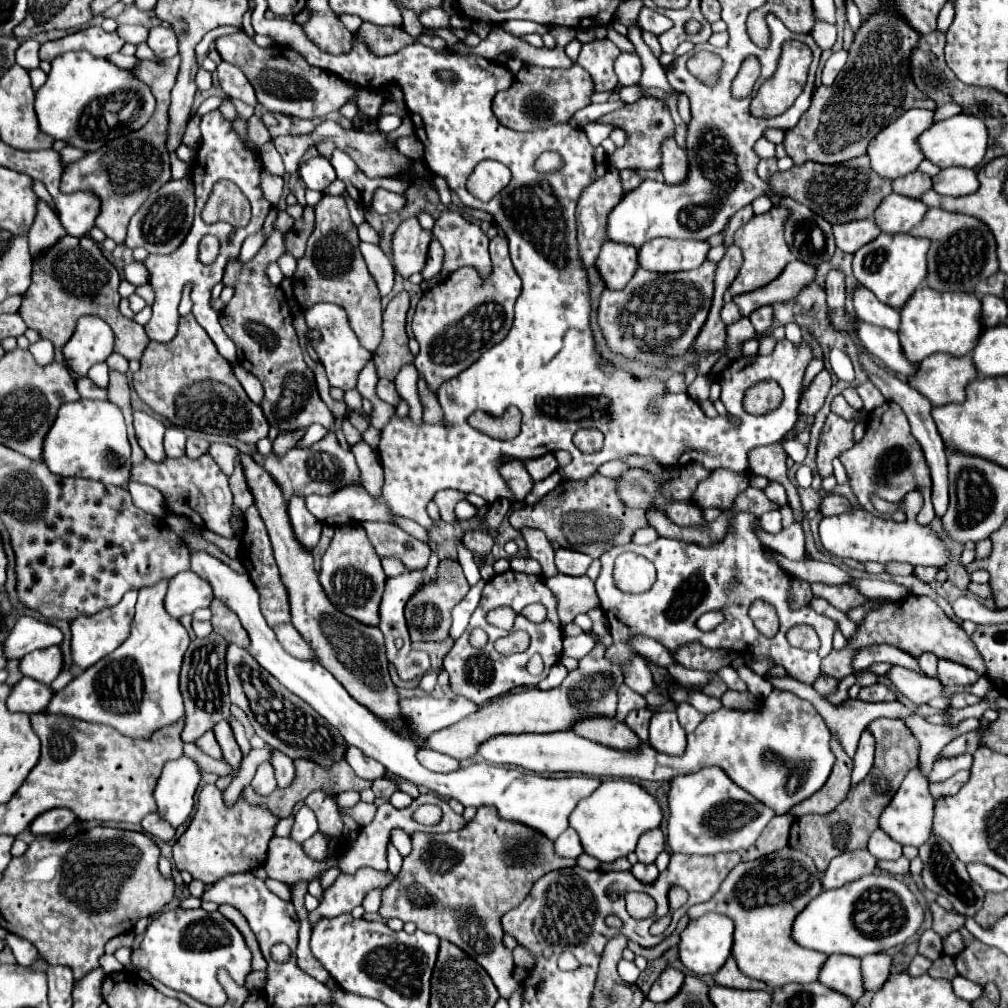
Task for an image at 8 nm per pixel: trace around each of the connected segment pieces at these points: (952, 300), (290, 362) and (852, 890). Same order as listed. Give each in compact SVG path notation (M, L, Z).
M921 287L901 309L899 341L907 359L911 359L913 363L921 363L933 353L951 353L961 357L969 355L975 349L981 327L981 299L975 293L941 293L931 287Z
M273 231L263 249L245 265L239 265L235 259L227 265L222 283L233 285L235 293L221 311L219 321L223 331L235 341L237 359L243 369L259 377L265 389L261 403L263 413L271 425L277 425L281 431L309 427L321 423L323 427L333 427L333 415L317 393L317 385L311 369L303 361L303 351L299 347L297 333L291 325L291 313L287 299L279 287L275 287L265 275L263 269L267 263L277 261L285 253L285 233Z
M867 875L867 877L861 877L849 885L843 885L839 889L823 891L823 895L815 897L797 915L797 919L793 923L793 939L799 945L819 951L819 953L825 953L825 955L839 953L839 955L865 957L869 953L887 951L887 949L911 939L917 933L917 929L921 927L923 917L925 917L923 907L919 905L919 901L915 899L915 895L909 891L909 887L905 883L901 883L893 875Z

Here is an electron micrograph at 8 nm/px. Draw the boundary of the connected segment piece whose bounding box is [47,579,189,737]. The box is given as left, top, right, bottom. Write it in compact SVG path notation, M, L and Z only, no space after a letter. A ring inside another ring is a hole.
M167 579L159 581L155 587L139 591L129 639L111 655L73 678L65 689L57 691L47 713L63 713L83 721L111 725L129 737L151 737L151 731L171 725L183 717L179 671L183 653L189 645L189 635L179 619L165 611L165 593Z

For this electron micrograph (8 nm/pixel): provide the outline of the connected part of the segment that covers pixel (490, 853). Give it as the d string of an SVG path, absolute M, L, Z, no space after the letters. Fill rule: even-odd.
M485 805L477 809L477 815L471 823L467 823L463 829L443 835L415 835L413 851L409 857L403 859L401 873L397 879L387 887L381 895L381 907L379 915L385 919L397 917L401 921L415 923L421 931L433 933L439 939L447 939L467 951L493 979L495 987L499 989L499 995L503 999L509 999L511 993L519 987L519 983L513 979L513 951L503 945L503 927L501 917L517 907L531 891L533 883L543 877L549 871L563 869L563 867L575 867L577 859L565 859L555 853L553 841L541 835L539 831L521 825L517 821L505 821L499 817L497 809L493 805Z

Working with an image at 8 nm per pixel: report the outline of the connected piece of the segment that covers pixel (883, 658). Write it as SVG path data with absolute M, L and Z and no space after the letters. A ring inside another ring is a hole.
M875 645L875 647L867 647L863 651L859 651L859 655L855 655L855 665L853 669L865 669L873 663L891 663L891 665L901 665L907 667L911 671L917 671L919 675L925 675L919 669L919 663L915 657L911 657L909 653L893 647L893 645Z

